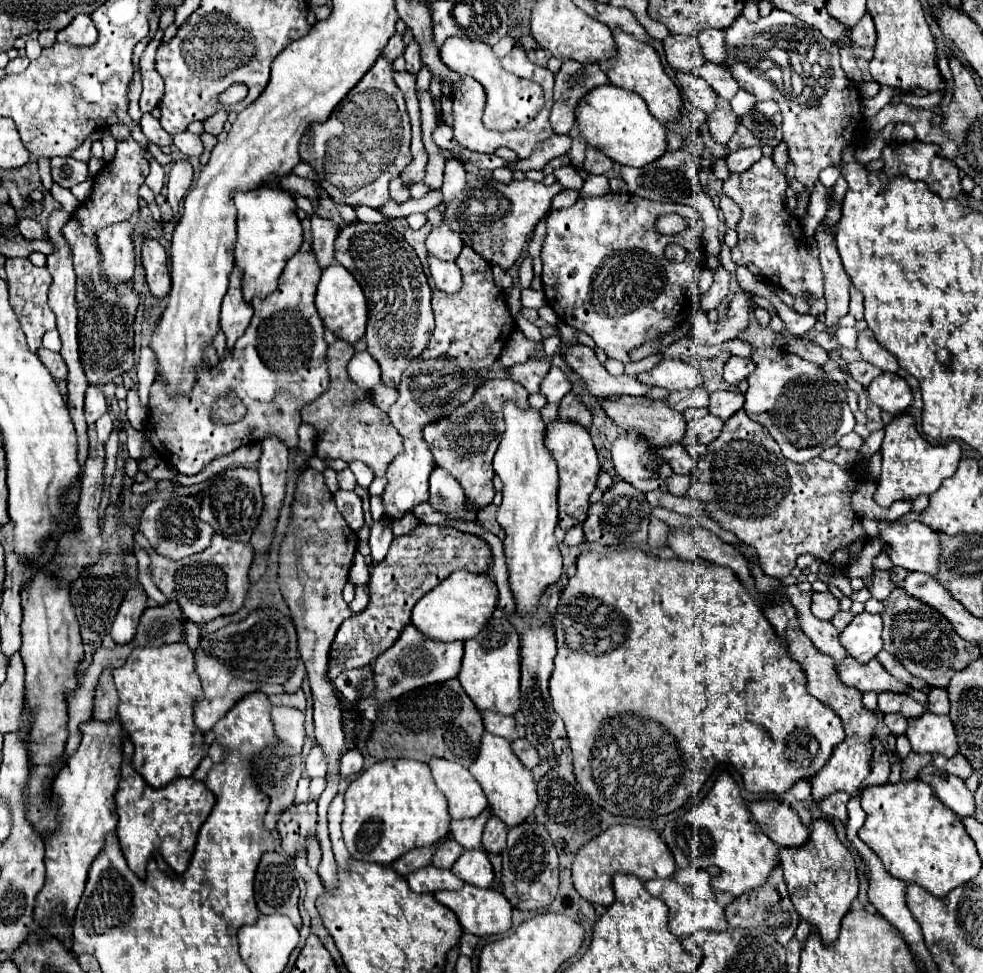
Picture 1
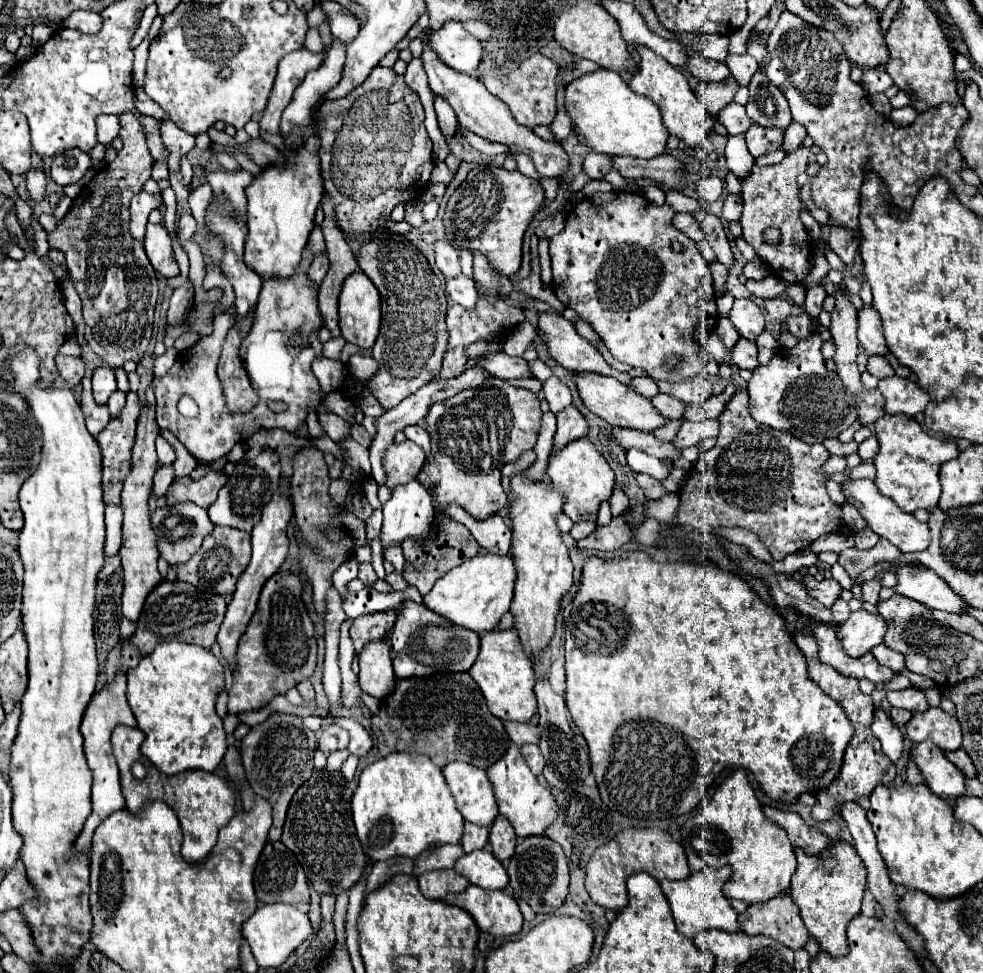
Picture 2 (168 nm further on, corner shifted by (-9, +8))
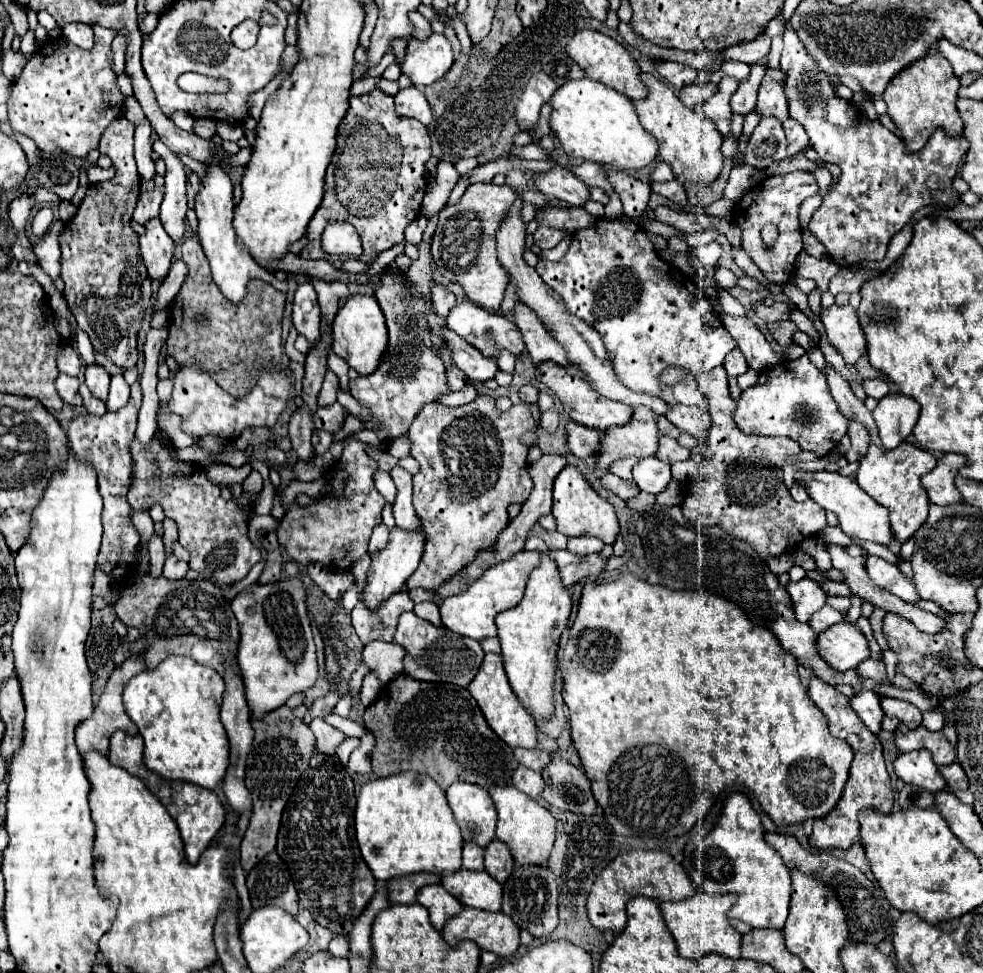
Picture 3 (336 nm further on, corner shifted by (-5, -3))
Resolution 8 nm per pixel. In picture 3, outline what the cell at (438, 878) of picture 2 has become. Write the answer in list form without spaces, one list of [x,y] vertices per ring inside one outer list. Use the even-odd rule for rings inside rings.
[[[441,884],[423,886],[417,892],[417,902],[429,910],[429,918],[439,932],[443,930],[445,922],[457,916],[457,912],[461,912],[463,908],[461,902],[455,896],[451,896]]]

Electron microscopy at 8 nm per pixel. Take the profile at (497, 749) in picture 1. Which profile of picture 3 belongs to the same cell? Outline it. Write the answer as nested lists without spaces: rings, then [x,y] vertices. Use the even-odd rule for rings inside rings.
[[[511,784],[503,788],[491,788],[489,794],[499,814],[497,838],[509,846],[515,864],[537,864],[537,866],[547,864],[549,852],[555,842],[555,818],[551,816],[551,812]]]

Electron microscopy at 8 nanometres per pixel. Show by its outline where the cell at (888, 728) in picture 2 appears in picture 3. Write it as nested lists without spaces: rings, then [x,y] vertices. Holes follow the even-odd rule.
[[[857,690],[857,694],[851,698],[851,708],[857,712],[857,716],[865,722],[865,726],[877,734],[881,730],[881,720],[883,720],[883,712],[881,712],[881,704],[879,704],[879,696],[871,690]]]

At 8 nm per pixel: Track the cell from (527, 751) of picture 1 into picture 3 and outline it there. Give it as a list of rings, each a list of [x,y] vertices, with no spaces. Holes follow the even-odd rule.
[[[519,766],[519,768],[515,770],[511,784],[513,784],[517,790],[525,792],[525,794],[527,794],[529,798],[533,798],[533,800],[537,800],[537,798],[541,796],[543,786],[545,786],[545,784],[543,784],[543,778],[541,778],[537,772],[533,772],[533,770],[529,770],[529,768],[523,768],[523,766]]]

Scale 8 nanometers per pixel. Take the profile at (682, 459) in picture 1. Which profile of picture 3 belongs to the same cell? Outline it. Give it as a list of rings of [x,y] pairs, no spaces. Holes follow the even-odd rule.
[[[569,420],[565,424],[565,432],[567,432],[567,446],[569,446],[569,452],[577,458],[593,458],[593,454],[597,452],[599,444],[601,444],[601,432],[599,430],[593,430],[593,428],[587,428],[587,426],[581,426],[581,424],[575,424],[573,420]]]

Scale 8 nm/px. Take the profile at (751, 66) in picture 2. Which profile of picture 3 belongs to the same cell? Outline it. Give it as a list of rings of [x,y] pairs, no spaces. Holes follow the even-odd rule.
[[[755,64],[755,68],[751,68],[751,76],[735,90],[735,94],[731,96],[731,110],[733,114],[749,114],[755,108],[757,102],[757,88],[765,76],[767,66],[765,64]]]

